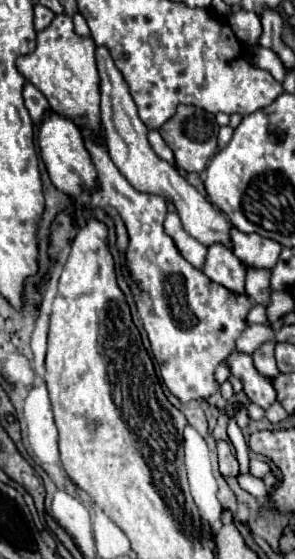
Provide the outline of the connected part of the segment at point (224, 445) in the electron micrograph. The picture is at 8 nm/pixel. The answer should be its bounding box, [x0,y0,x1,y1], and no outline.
[218,441,238,477]

